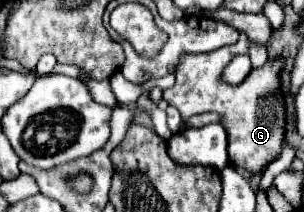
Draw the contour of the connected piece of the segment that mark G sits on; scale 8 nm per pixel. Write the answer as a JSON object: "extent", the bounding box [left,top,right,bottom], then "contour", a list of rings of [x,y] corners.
{"extent":[162,33,286,175],"contour":[[[242,33],[236,45],[222,47],[202,55],[182,55],[174,71],[176,83],[170,89],[162,91],[162,99],[168,101],[168,105],[176,107],[184,121],[198,113],[218,113],[222,117],[220,123],[226,127],[226,135],[230,139],[230,165],[236,169],[242,167],[252,175],[260,175],[268,169],[272,161],[278,159],[286,139],[286,101],[280,83],[284,59],[274,57],[260,69],[252,69],[242,83],[230,85],[222,79],[222,73],[234,55],[244,53],[244,47],[246,39]]]}

